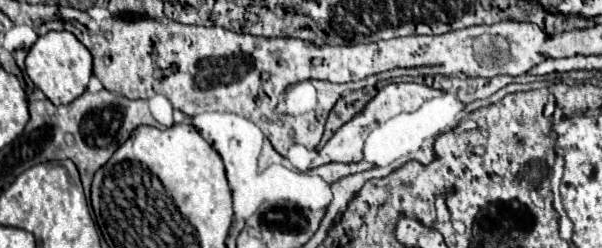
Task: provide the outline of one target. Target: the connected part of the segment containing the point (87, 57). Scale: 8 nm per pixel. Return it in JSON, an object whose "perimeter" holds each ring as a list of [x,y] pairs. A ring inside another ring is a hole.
{"perimeter":[[[48,31],[30,47],[26,57],[26,73],[54,105],[68,105],[86,91],[92,75],[92,55],[70,31]]]}

